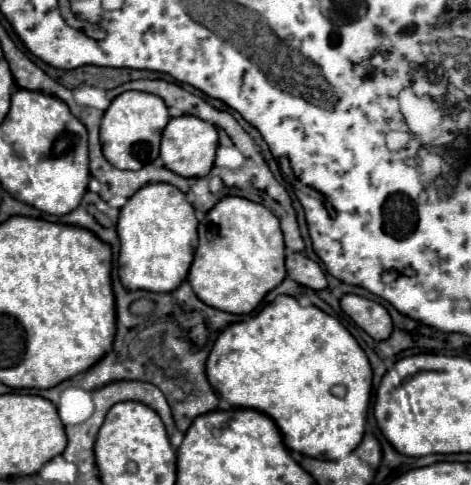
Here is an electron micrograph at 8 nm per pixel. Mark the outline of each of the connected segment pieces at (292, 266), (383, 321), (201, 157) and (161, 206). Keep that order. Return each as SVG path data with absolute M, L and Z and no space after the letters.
M287 252L285 268L287 268L287 276L299 282L301 286L307 286L313 290L323 290L327 286L327 278L319 268L319 264L299 252Z
M345 294L341 298L341 308L373 340L387 340L391 336L391 316L381 304L355 294Z
M179 116L171 118L169 124L163 130L161 140L161 160L165 162L165 168L183 176L183 178L201 178L207 176L213 168L217 150L217 130L213 124L207 124L205 120L199 120L197 116Z
M147 184L121 208L117 236L121 284L129 292L173 292L187 278L197 248L195 210L179 188L171 184Z

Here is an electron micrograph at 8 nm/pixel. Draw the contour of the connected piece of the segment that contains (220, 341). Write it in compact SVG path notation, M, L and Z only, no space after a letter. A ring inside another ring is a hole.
M277 296L273 304L267 304L265 308L261 308L251 318L227 326L219 334L219 338L215 340L213 350L211 350L211 354L207 358L207 378L209 378L209 384L213 386L213 390L221 398L225 398L231 406L235 406L235 408L251 408L251 410L257 410L257 412L263 412L265 416L269 416L275 422L275 426L279 428L283 444L289 450L299 452L303 456L311 456L311 458L319 458L319 460L341 460L341 458L349 456L357 448L357 444L361 442L361 438L365 434L365 420L367 420L367 410L369 410L371 386L373 386L373 372L371 372L371 364L367 360L367 354L363 352L363 348L357 344L357 340L347 332L347 328L339 320L335 320L329 314L325 314L323 310L319 310L313 304L311 306L301 306L293 296ZM335 384L343 384L347 388L347 396L345 398L337 398L337 396L331 394L331 388Z

